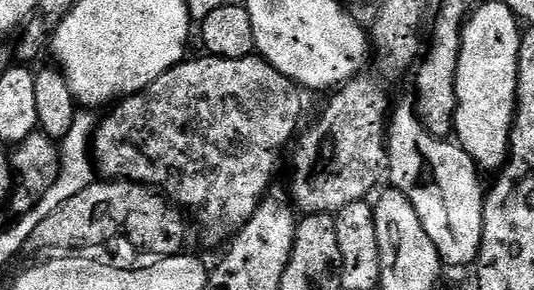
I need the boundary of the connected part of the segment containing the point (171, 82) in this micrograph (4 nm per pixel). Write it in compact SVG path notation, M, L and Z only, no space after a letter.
M252 56L241 60L229 60L228 58L203 58L188 57L186 60L178 62L169 72L165 72L153 84L149 84L141 92L132 94L130 98L124 98L114 107L115 111L107 119L100 121L96 125L93 133L93 165L100 175L107 180L130 180L142 182L144 186L150 186L166 197L170 198L176 206L184 211L199 214L203 210L203 230L212 238L219 242L230 239L233 232L238 232L247 224L247 219L253 216L253 212L263 201L267 190L271 186L271 181L275 178L275 169L279 166L279 157L283 154L283 149L292 145L297 131L300 129L299 117L303 114L303 98L300 87L277 68L270 66L264 58Z

